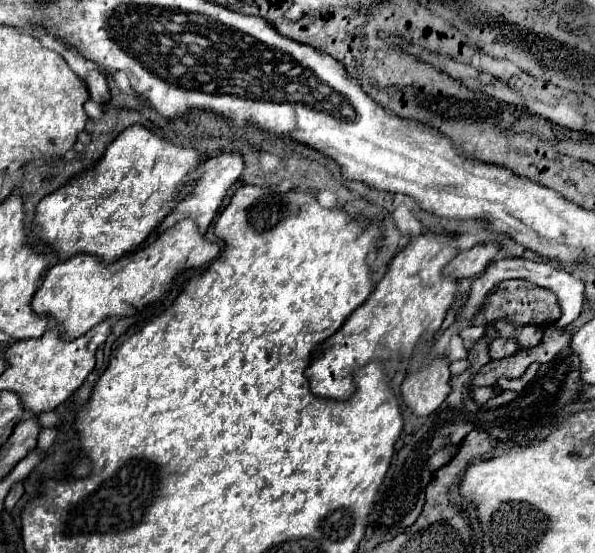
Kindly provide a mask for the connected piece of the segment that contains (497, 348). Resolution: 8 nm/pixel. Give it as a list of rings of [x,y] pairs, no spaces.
[[[496,338],[490,344],[490,358],[502,360],[502,358],[508,358],[508,356],[516,354],[518,350],[520,350],[520,344],[514,338]]]

